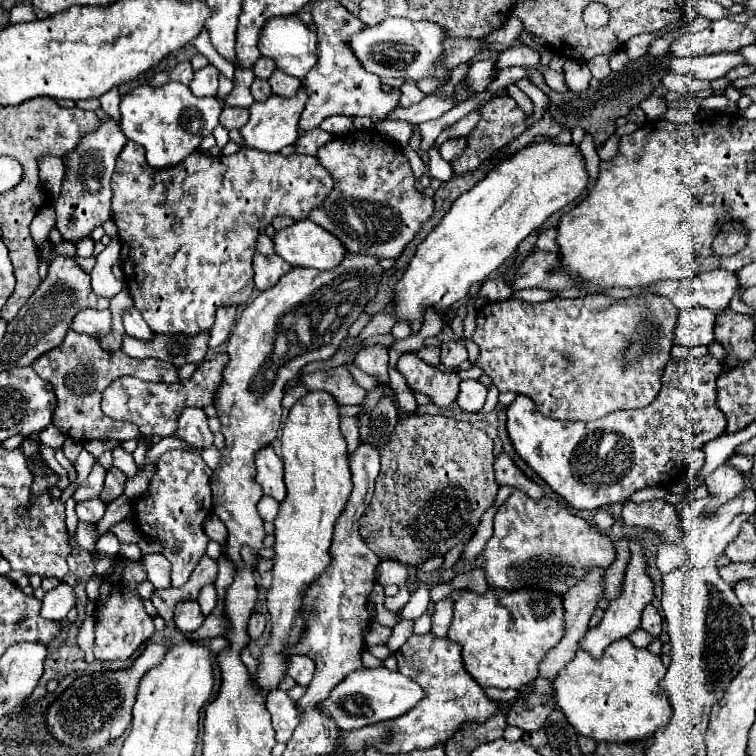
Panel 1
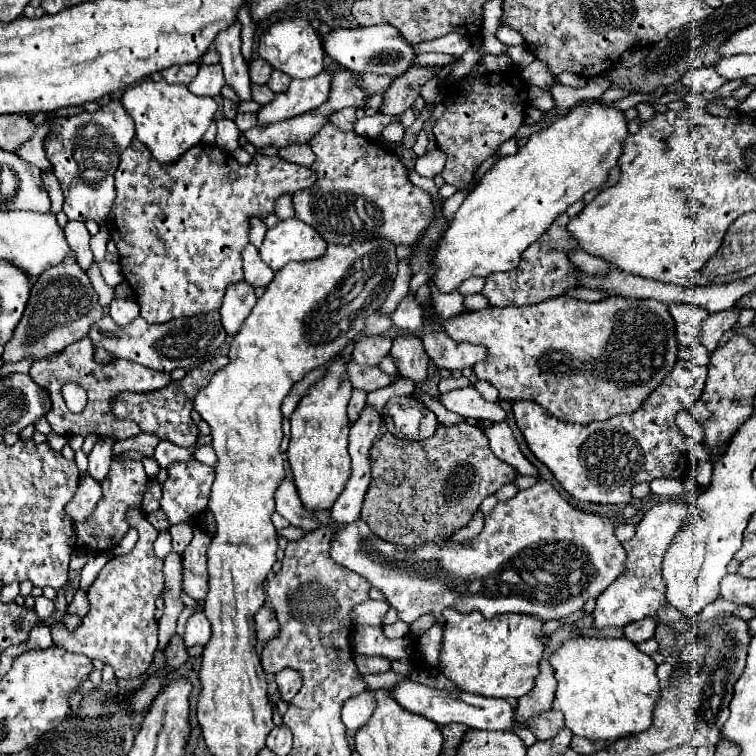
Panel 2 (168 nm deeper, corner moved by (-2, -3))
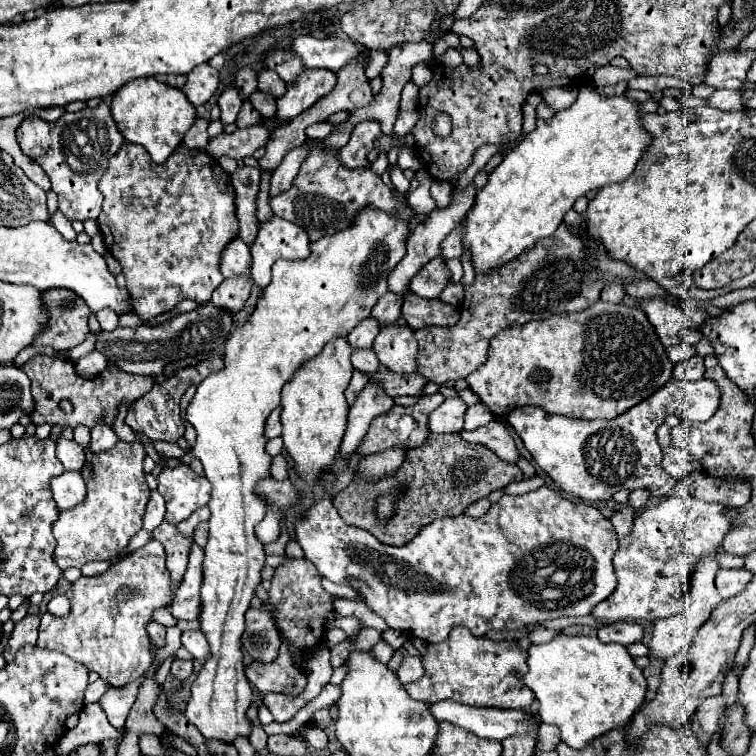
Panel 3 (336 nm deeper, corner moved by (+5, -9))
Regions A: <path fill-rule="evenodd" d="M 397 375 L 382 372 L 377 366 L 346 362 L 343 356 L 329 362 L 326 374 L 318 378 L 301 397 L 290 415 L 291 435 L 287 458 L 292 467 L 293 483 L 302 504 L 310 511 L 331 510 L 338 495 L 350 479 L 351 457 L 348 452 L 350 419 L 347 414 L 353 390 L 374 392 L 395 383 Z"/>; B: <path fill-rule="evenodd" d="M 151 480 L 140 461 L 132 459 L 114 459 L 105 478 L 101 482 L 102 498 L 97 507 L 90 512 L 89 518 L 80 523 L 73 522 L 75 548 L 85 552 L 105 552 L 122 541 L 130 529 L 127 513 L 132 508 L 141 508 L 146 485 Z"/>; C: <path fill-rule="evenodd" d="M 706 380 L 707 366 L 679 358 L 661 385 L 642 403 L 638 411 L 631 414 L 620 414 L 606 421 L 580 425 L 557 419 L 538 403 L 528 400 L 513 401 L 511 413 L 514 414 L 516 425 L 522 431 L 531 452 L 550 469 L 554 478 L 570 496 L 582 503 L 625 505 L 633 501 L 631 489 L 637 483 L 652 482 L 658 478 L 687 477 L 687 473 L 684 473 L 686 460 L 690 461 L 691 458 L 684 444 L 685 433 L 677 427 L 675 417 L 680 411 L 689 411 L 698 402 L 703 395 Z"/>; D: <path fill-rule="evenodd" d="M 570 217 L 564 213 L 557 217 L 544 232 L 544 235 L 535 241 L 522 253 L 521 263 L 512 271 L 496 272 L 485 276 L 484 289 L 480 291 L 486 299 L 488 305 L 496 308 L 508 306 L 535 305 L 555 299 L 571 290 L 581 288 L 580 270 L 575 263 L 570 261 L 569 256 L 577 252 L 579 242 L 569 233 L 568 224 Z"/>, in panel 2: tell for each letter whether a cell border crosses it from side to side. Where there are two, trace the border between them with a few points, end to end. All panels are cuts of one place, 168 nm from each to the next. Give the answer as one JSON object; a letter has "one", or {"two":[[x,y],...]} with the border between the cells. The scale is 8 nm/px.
{"A":{"two":[[347,362],[346,373],[350,385],[354,388]]},"B":"one","C":"one","D":"one"}

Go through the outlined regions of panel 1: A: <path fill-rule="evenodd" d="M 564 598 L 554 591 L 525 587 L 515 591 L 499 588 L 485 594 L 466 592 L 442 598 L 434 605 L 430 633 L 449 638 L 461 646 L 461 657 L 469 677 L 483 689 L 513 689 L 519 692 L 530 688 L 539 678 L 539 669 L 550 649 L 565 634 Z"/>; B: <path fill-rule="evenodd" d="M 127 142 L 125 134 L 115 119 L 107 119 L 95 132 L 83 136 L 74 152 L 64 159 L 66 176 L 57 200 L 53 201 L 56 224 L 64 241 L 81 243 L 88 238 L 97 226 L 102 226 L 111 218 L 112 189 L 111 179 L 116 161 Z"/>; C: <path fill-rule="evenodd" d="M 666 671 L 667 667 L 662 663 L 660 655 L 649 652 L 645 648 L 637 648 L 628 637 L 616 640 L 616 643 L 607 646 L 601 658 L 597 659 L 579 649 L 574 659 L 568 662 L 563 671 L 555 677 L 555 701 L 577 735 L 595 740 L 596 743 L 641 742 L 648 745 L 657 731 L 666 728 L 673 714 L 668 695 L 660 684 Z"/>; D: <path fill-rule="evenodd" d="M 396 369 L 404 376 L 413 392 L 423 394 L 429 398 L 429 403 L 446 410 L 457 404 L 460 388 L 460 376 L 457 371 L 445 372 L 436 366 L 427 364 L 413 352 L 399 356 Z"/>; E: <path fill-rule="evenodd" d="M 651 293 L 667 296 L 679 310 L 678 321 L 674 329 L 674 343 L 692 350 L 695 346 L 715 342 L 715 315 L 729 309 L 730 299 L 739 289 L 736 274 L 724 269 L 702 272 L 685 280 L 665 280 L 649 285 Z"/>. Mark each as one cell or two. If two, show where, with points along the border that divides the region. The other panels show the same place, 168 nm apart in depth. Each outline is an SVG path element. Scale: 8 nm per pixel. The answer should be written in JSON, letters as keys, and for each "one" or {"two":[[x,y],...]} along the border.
{"A":{"two":[[456,596],[452,619],[447,632],[448,637]]},"B":"one","C":"one","D":"one","E":{"two":[[679,311],[686,307],[703,306],[715,314]]}}

